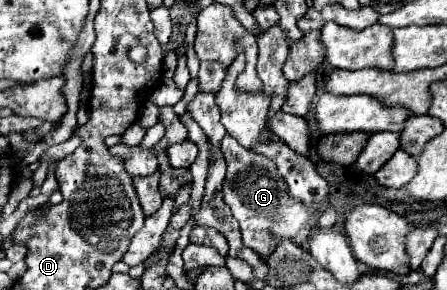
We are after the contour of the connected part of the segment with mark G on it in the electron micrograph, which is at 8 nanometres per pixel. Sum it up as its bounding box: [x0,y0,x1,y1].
[221,135,317,261]

